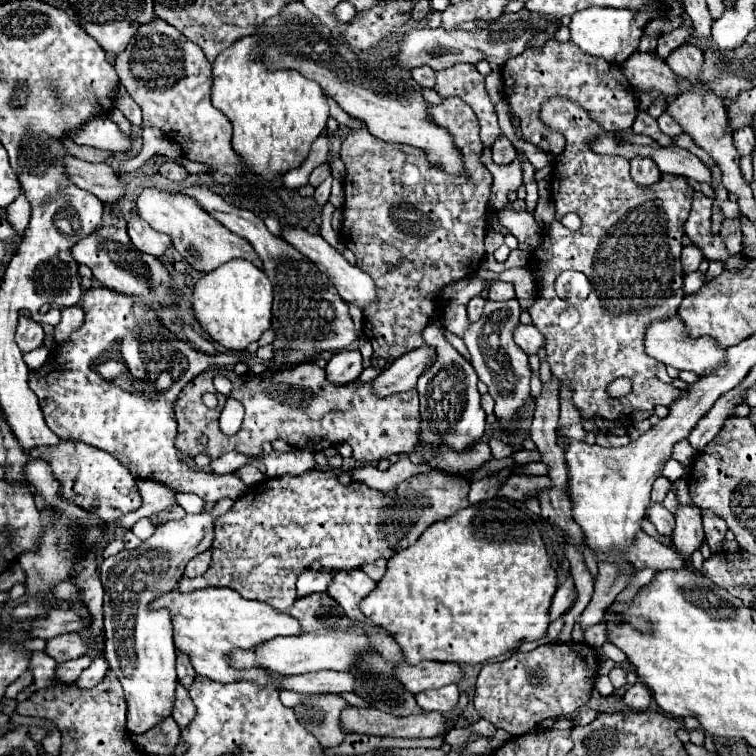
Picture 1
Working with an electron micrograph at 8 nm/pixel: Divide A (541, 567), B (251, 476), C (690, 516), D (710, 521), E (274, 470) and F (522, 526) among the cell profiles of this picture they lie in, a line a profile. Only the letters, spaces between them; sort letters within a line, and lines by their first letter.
A F
B
C
D
E

